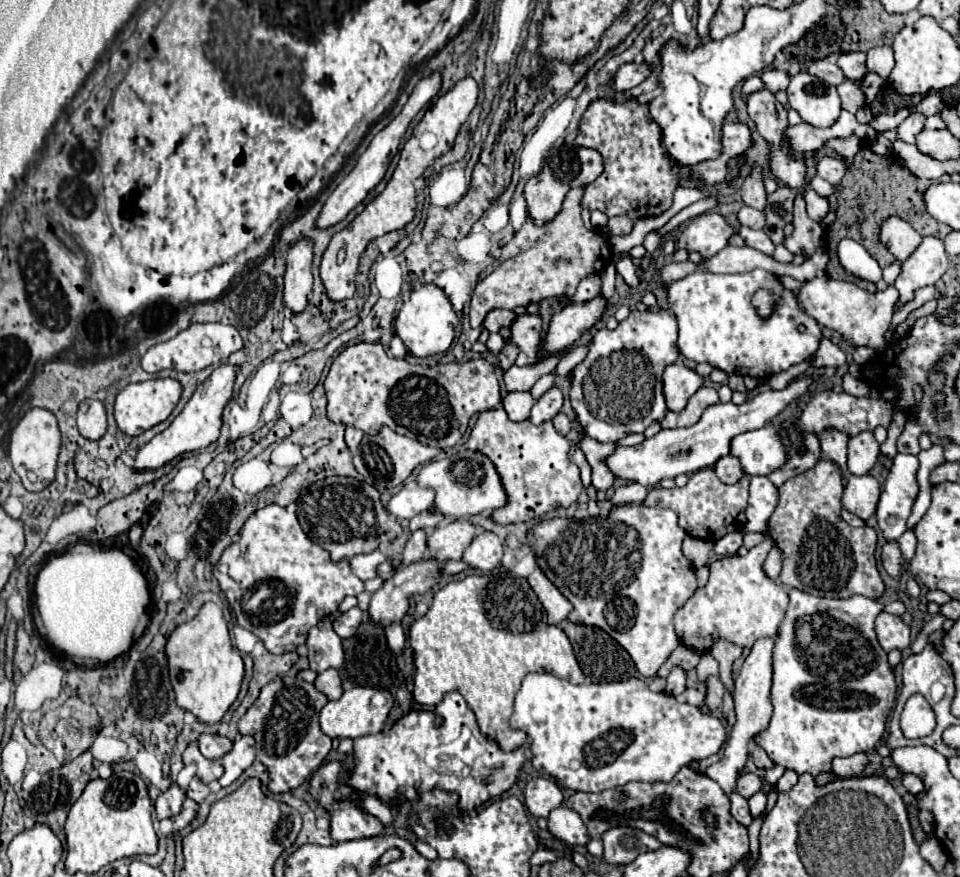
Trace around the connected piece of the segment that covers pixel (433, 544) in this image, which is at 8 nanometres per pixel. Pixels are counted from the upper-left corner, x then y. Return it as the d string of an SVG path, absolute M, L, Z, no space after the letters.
M467 518L451 520L435 528L435 532L427 538L427 548L431 558L439 562L461 560L473 536L475 536L475 526Z

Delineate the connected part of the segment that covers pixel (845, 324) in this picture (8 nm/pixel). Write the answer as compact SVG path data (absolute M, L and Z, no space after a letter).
M825 276L825 278L813 278L801 286L799 306L811 318L815 318L821 326L827 326L827 328L839 332L853 346L871 346L871 348L875 348L877 356L881 356L889 348L889 342L885 340L885 332L889 330L889 322L891 322L893 306L895 306L897 298L899 298L899 294L895 292L893 286L885 288L883 292L871 294L851 282L829 280Z

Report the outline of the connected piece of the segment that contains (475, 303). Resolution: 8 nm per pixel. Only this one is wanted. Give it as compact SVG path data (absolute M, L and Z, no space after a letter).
M583 188L569 190L561 212L551 222L535 226L527 220L513 236L505 246L505 254L509 254L509 258L479 280L473 292L469 312L473 328L479 328L485 316L495 308L513 310L517 306L527 306L529 302L541 302L549 296L571 296L585 276L599 274L611 262L613 256L607 238L597 230L587 230L581 220L581 198Z

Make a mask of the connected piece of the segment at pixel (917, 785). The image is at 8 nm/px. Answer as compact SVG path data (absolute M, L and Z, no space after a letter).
M903 774L903 786L907 788L907 792L911 792L911 794L915 794L915 796L919 796L919 794L925 790L921 778L917 778L917 776L913 776L913 774Z

